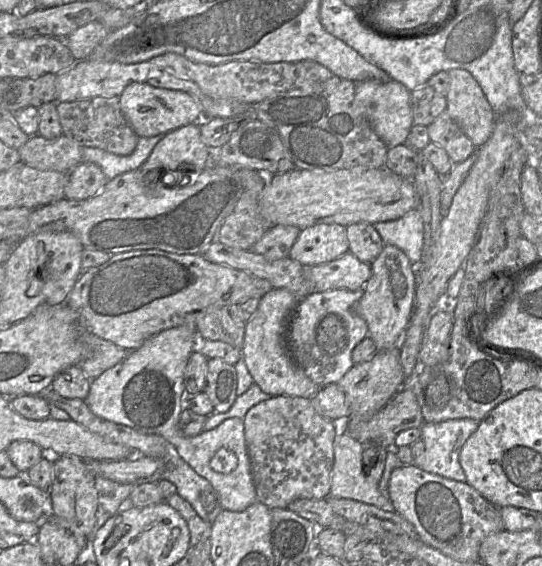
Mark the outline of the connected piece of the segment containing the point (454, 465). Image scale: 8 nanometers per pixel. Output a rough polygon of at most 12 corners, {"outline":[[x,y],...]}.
{"outline":[[471,418],[423,423],[413,464],[466,482],[459,455]]}

